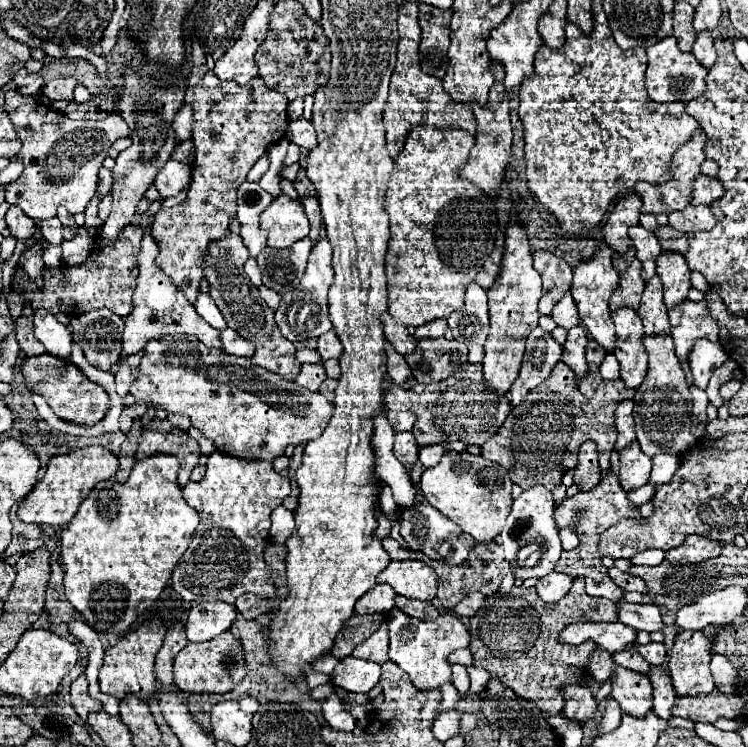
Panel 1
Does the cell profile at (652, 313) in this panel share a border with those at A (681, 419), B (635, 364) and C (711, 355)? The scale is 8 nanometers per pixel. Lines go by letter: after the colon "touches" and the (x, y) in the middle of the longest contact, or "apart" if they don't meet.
A: touches (657, 332)
B: touches (641, 321)
C: apart

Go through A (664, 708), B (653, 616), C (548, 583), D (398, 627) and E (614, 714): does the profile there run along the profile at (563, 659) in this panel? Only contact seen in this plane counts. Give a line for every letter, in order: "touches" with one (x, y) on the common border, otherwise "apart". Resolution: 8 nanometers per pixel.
A: apart
B: touches (616, 611)
C: touches (555, 601)
D: touches (468, 633)
E: apart

